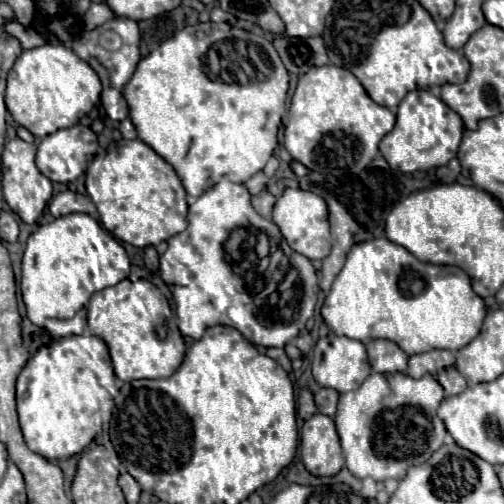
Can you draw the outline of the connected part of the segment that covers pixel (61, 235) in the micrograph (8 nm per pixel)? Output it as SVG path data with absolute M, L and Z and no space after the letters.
M89 214L59 216L53 222L39 226L27 240L21 278L27 318L31 320L45 314L45 328L53 338L83 334L87 326L85 306L91 294L115 286L127 276L129 258L125 248L95 218Z

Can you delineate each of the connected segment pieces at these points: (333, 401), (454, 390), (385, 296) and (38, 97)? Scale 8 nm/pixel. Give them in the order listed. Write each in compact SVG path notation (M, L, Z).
M319 388L315 392L315 404L317 404L317 410L325 416L335 416L335 410L337 410L337 398L339 394L333 390L333 388Z
M453 366L443 368L441 372L437 372L437 380L439 380L439 384L443 386L443 390L445 390L447 396L459 394L459 392L463 392L463 390L467 388L465 378L463 378L463 376L453 368Z
M385 236L357 242L347 254L345 266L337 274L325 302L321 308L321 316L327 328L337 336L347 336L369 344L373 340L391 340L395 342L407 356L429 352L429 350L459 350L473 336L477 336L483 318L487 314L487 306L481 296L471 288L471 280L465 270L457 266L437 266L417 260L403 246L393 244Z
M43 44L33 50L23 50L13 68L9 70L7 78L7 92L5 92L5 104L11 112L13 120L21 126L25 126L35 138L43 138L47 134L53 134L61 128L75 126L83 116L87 116L99 102L101 96L101 80L95 74L95 70L81 58L75 56L75 52L69 46L63 44Z

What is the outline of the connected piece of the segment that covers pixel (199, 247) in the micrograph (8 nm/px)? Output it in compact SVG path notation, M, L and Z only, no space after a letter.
M227 176L189 206L187 220L189 226L185 232L167 240L167 250L161 256L159 266L159 274L175 300L181 334L199 340L207 328L225 324L237 328L257 347L284 348L305 328L315 312L319 284L311 260L295 252L283 238L279 226L273 220L259 216L253 208L249 190L243 184L231 182Z

